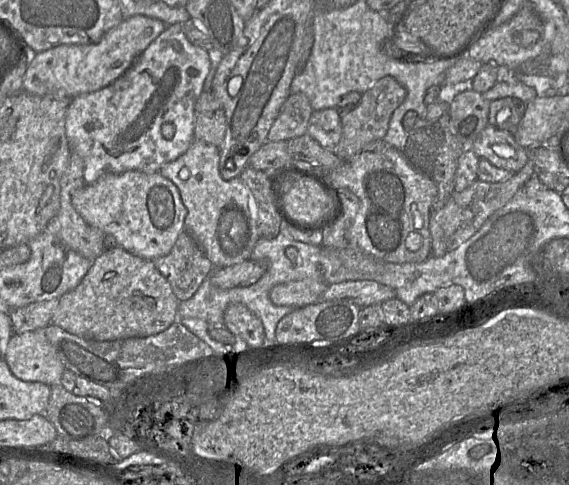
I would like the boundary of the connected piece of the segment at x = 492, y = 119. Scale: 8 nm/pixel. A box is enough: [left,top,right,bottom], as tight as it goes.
[489,98,527,132]

